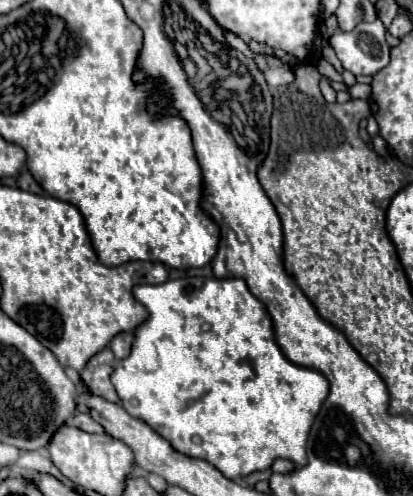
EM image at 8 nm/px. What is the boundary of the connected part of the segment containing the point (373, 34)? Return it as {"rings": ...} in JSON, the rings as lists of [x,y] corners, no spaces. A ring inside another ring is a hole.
{"rings":[[[382,20],[360,22],[352,32],[338,32],[330,38],[330,46],[354,76],[374,76],[390,62],[390,44]]]}

